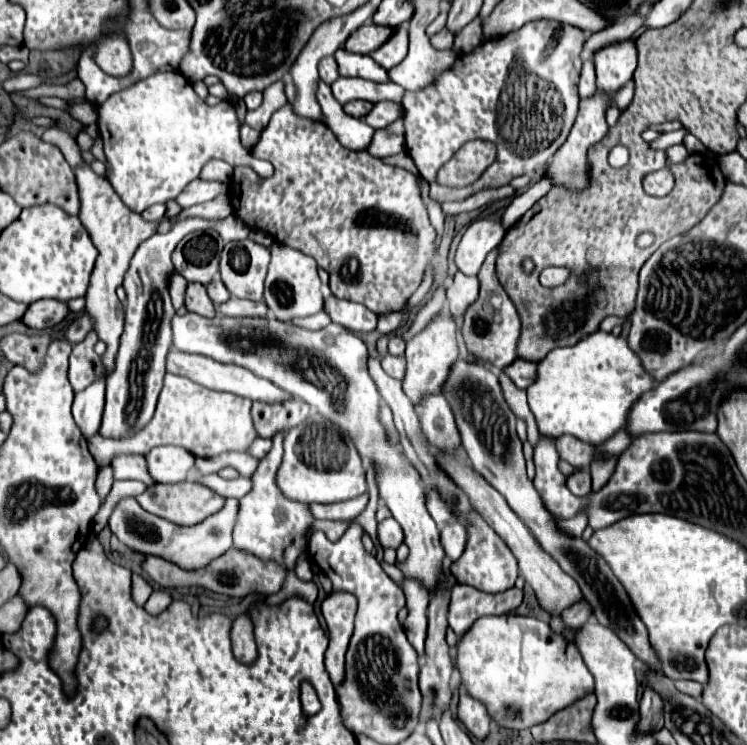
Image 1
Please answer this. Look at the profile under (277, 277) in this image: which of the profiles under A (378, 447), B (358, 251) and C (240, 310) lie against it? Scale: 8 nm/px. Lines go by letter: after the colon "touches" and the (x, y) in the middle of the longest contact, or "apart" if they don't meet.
A: touches (278, 318)
B: touches (298, 250)
C: touches (266, 306)

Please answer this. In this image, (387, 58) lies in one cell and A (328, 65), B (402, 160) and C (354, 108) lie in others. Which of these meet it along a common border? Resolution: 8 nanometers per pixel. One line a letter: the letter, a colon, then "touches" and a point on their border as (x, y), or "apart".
A: apart
B: apart
C: apart

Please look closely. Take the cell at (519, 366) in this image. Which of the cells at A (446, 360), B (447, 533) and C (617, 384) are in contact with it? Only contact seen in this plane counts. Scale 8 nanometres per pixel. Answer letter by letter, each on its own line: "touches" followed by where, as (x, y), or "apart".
A: apart
B: apart
C: touches (535, 378)

